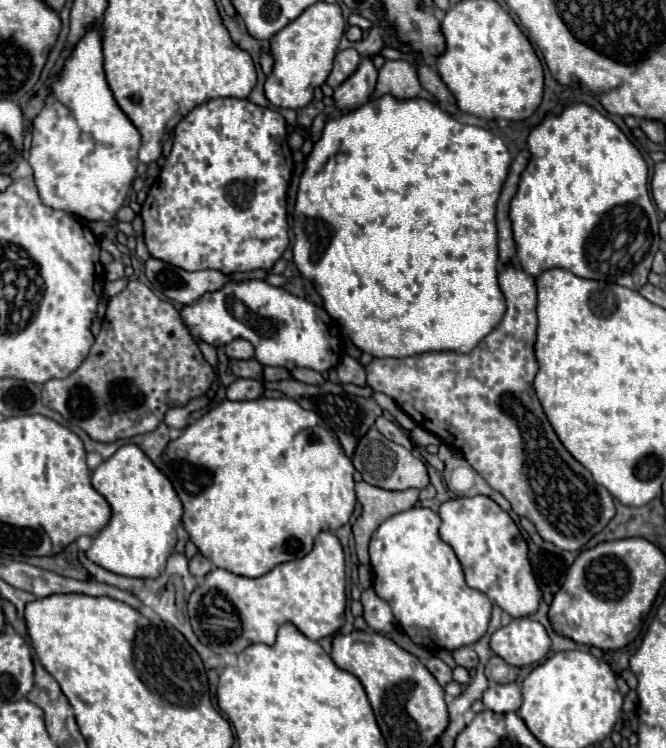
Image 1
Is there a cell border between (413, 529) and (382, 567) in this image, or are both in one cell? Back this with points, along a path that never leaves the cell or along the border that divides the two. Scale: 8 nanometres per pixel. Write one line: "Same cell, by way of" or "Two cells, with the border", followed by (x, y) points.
Same cell, by way of (409, 553)

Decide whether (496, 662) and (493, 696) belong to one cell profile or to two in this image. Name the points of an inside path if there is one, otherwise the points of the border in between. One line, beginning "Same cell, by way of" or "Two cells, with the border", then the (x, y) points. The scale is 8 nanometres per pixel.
Two cells, with the border (490, 681), (499, 680), (500, 683), (509, 683), (516, 681)

